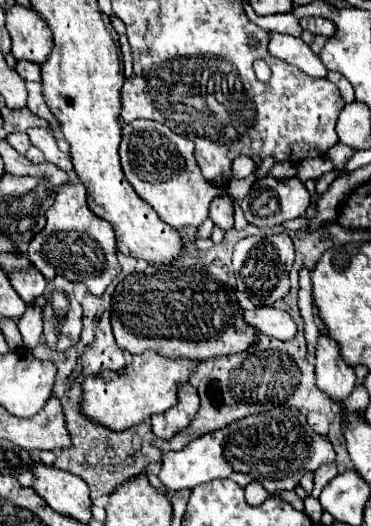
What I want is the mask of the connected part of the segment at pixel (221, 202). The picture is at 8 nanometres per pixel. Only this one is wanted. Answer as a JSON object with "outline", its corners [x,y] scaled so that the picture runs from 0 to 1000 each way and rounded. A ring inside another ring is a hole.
{"outline":[[[580,375],[580,382],[569,382],[569,394],[563,394],[563,413],[590,435],[623,439],[628,435],[628,382],[617,375]]]}

